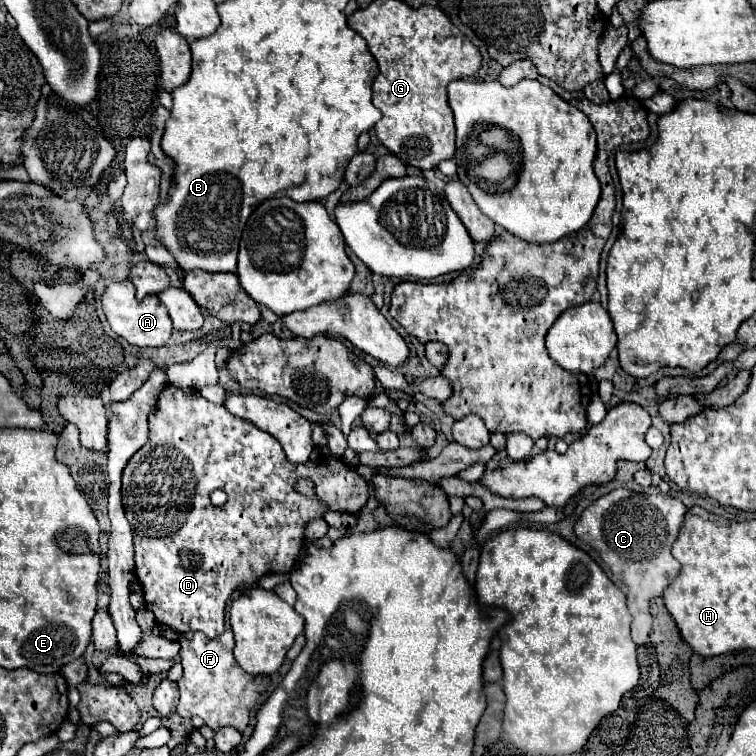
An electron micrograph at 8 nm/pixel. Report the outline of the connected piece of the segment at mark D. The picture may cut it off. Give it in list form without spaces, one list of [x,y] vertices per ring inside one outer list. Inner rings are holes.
[[[168,384],[164,388],[164,392],[158,398],[158,406],[156,412],[152,412],[152,420],[148,420],[150,426],[150,440],[148,444],[144,444],[144,448],[140,448],[140,452],[136,452],[136,456],[132,456],[132,460],[126,464],[124,468],[124,476],[122,476],[122,502],[126,508],[126,516],[128,522],[132,524],[132,532],[134,532],[134,562],[136,562],[136,578],[144,590],[144,600],[146,600],[146,608],[154,614],[156,624],[164,624],[168,628],[172,628],[178,634],[186,634],[186,632],[204,632],[208,638],[216,638],[220,636],[226,628],[224,628],[224,614],[226,614],[226,602],[232,596],[232,592],[240,586],[240,584],[252,584],[258,582],[264,574],[290,574],[292,568],[296,566],[296,560],[300,556],[300,550],[304,548],[304,528],[310,520],[320,518],[326,510],[346,512],[354,514],[358,512],[366,500],[368,500],[368,484],[366,480],[360,478],[360,474],[344,464],[338,456],[334,456],[328,448],[316,448],[312,452],[312,460],[308,460],[308,464],[304,466],[294,466],[286,460],[284,450],[280,448],[280,442],[274,436],[268,436],[268,432],[256,428],[254,424],[248,424],[248,420],[242,420],[234,414],[230,414],[224,406],[216,406],[212,402],[208,402],[206,398],[202,398],[196,390],[182,390],[176,388],[172,384]],[[300,478],[308,478],[314,482],[314,490],[317,496],[308,498],[300,492],[296,492],[296,482]],[[214,490],[224,490],[228,494],[226,504],[222,506],[214,506],[210,502],[210,494]]]

